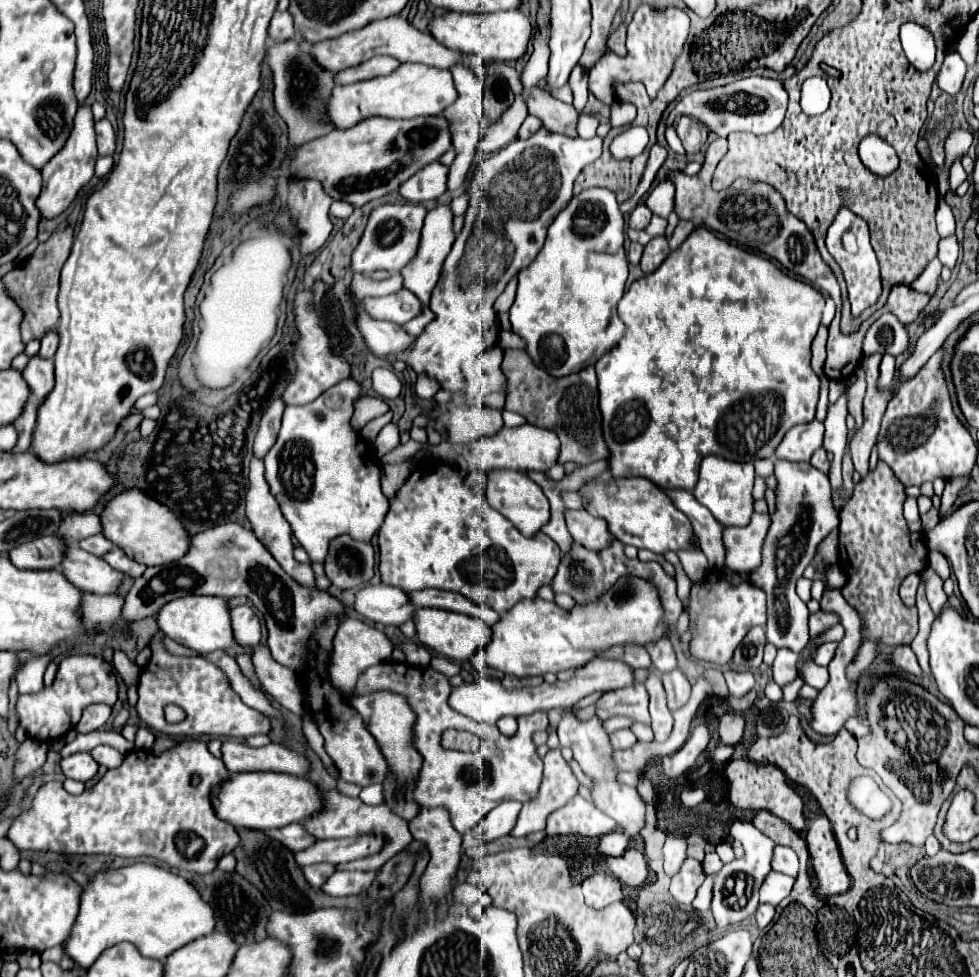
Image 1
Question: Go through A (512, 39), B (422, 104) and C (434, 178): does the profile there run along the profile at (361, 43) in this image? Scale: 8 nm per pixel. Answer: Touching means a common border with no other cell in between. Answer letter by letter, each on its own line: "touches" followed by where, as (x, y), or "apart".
A: touches (444, 45)
B: touches (425, 64)
C: apart

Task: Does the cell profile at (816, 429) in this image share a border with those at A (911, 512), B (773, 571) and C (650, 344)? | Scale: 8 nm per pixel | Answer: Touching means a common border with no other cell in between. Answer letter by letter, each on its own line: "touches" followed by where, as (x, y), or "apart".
A: apart
B: touches (792, 461)
C: touches (787, 431)

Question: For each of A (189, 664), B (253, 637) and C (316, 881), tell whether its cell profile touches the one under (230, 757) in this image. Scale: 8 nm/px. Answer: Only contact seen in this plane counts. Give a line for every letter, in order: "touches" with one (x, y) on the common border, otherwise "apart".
A: touches (233, 739)
B: apart
C: apart

